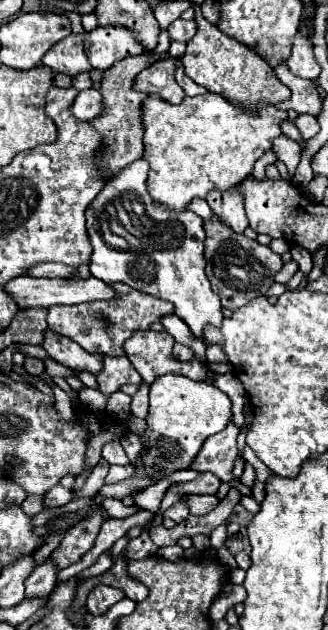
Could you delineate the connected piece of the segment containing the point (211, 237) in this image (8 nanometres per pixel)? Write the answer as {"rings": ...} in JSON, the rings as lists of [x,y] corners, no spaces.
{"rings":[[[216,215],[210,221],[204,221],[206,229],[206,275],[212,283],[212,291],[220,295],[224,309],[238,309],[250,299],[264,295],[276,281],[274,275],[282,269],[282,259],[268,245],[260,245],[244,235],[228,231],[216,223]]]}

